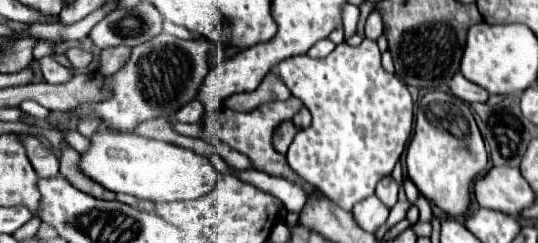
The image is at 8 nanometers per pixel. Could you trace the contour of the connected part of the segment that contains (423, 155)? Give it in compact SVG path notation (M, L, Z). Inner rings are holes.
M432 91L422 97L416 113L414 135L408 145L406 169L424 197L450 215L464 215L476 177L486 173L488 153L470 111L470 105L450 93Z

